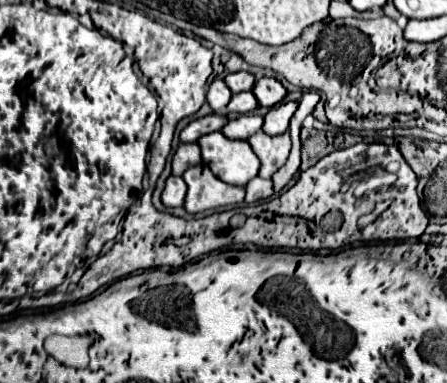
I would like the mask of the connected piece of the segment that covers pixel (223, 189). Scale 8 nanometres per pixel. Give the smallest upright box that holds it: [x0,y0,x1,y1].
[183,165,245,213]

